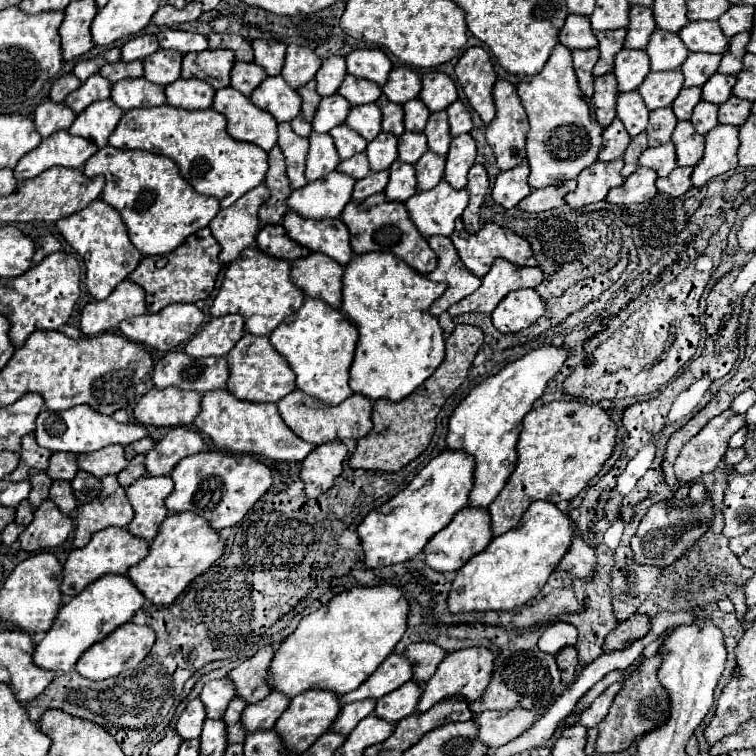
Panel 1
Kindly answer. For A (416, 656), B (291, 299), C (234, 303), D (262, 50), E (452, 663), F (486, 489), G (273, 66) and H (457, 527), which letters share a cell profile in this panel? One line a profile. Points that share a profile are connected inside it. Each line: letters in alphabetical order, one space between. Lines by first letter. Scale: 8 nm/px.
A
B C
D G
E
F
H

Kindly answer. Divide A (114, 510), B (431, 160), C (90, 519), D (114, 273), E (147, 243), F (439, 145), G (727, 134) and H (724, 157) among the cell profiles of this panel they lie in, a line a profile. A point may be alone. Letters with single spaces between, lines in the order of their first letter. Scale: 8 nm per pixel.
A C
B
D
E
F
G H

